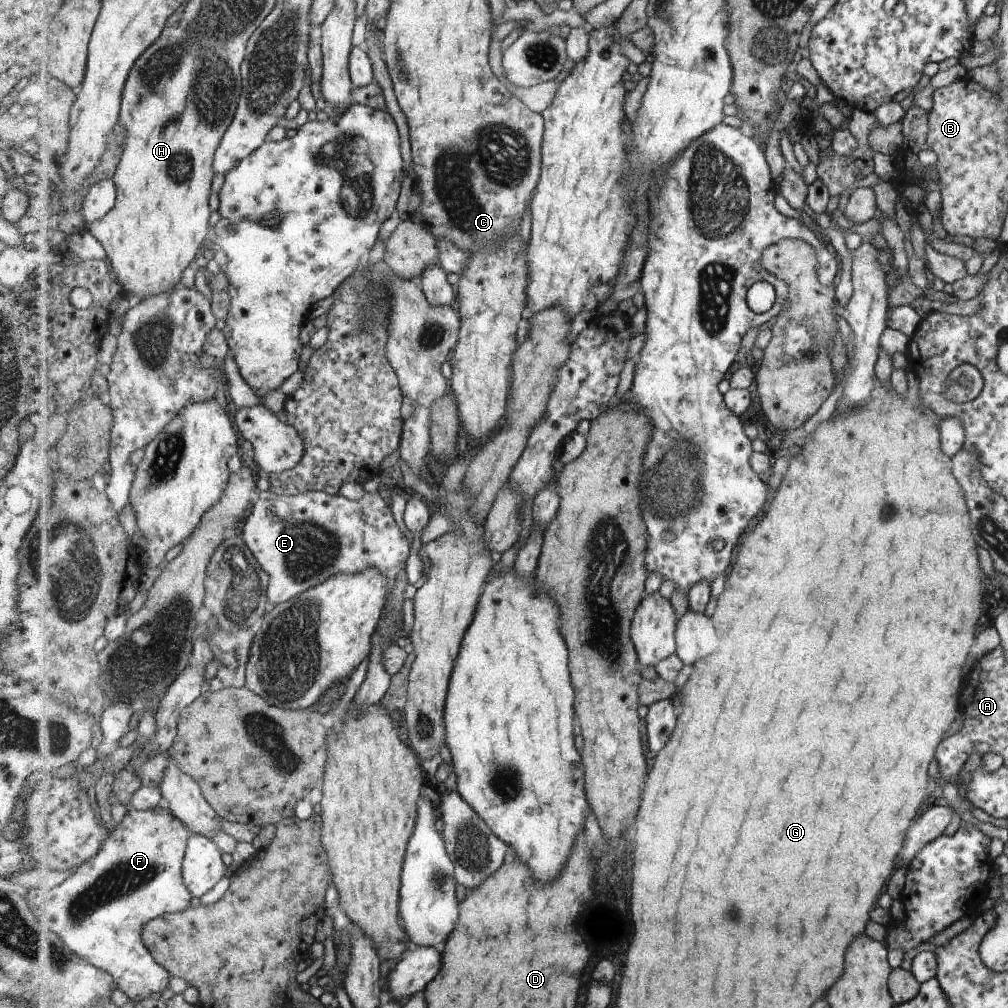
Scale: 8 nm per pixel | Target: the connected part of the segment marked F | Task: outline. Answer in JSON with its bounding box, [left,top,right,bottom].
[24,804,193,1002]

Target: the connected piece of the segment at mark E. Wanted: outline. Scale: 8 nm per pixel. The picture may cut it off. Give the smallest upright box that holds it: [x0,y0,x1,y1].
[241,488,411,607]

